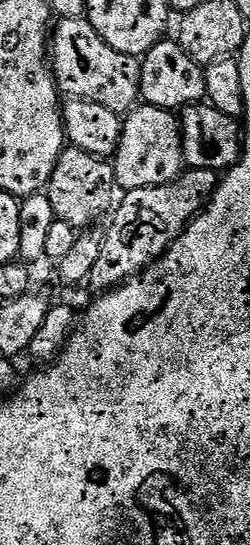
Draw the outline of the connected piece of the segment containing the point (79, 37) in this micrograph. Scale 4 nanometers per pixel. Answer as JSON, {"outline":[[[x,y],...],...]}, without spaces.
{"outline":[[[85,16],[66,17],[53,26],[48,56],[54,79],[63,94],[70,93],[66,95],[79,101],[100,103],[100,107],[108,107],[108,111],[119,115],[126,115],[139,104],[142,70],[139,58],[108,47]]]}

